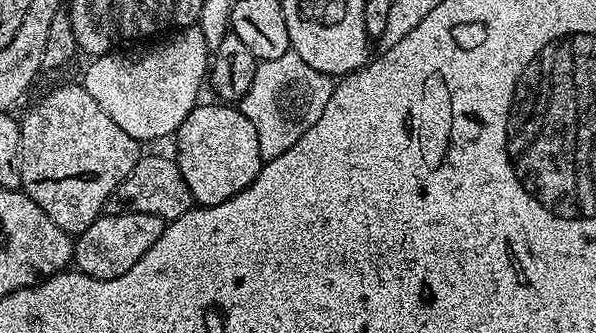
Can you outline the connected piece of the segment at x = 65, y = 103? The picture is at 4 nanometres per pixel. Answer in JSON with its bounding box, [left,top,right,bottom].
[19,84,141,236]

